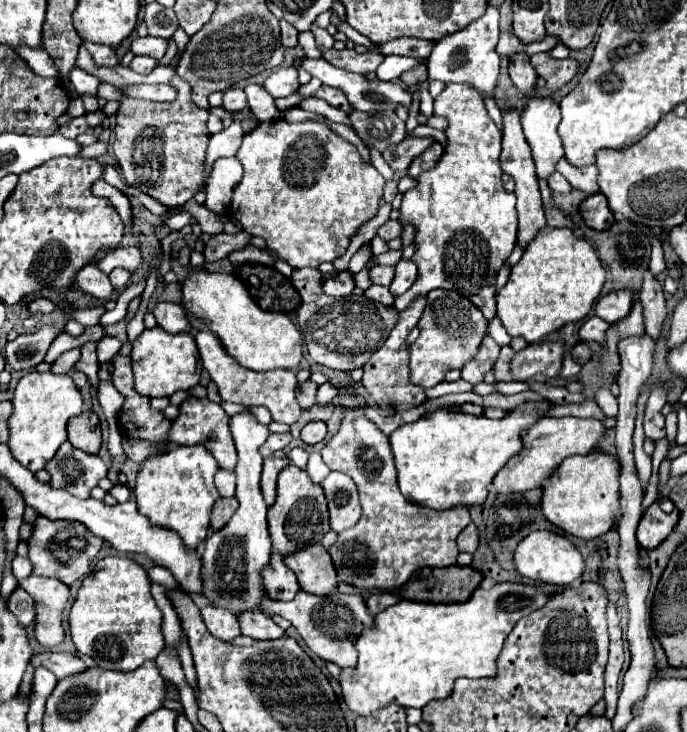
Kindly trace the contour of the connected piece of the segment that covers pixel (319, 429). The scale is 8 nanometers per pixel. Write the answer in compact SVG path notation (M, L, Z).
M309 422L303 430L301 430L301 440L305 444L317 444L327 436L327 424L325 422Z

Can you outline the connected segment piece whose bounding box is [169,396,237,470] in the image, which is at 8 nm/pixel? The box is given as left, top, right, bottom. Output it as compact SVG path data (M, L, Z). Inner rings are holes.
M191 396L181 404L181 414L177 416L177 420L173 420L169 440L173 446L193 446L193 444L205 446L213 454L217 464L225 470L233 470L237 464L237 450L233 444L233 436L229 432L229 416L221 408L221 404L215 404L207 398Z

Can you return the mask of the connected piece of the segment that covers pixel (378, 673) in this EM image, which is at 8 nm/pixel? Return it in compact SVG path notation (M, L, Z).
M501 582L489 590L477 588L467 602L457 604L425 604L399 600L395 606L379 612L375 616L375 628L367 628L355 640L359 664L355 670L343 670L339 682L347 706L361 716L369 716L371 712L393 702L399 706L423 708L431 700L443 700L451 696L457 678L495 678L495 662L505 638L523 616L543 608L547 600L549 594L541 592L537 586L515 582Z

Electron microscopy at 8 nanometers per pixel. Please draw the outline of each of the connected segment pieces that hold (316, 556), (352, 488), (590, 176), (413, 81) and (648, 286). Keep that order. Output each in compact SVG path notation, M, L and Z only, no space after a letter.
M321 544L301 548L291 556L283 556L283 562L295 572L301 588L309 594L327 596L337 588L337 572L329 552Z
M331 472L323 482L325 498L329 504L329 524L333 532L341 532L345 528L351 528L361 518L361 506L357 498L357 486L355 482L341 474Z
M561 158L559 164L557 164L557 172L561 172L575 190L581 190L585 194L599 192L599 186L597 186L597 166L575 168L565 158Z
M417 64L411 70L407 70L407 72L401 74L401 82L405 86L409 86L409 88L415 88L415 86L419 86L425 80L427 80L427 66L425 64Z
M647 272L647 276L643 276L643 288L639 290L639 300L643 304L645 332L651 338L657 338L661 332L663 320L667 316L667 310L665 310L663 286L657 282L657 278L651 272Z

